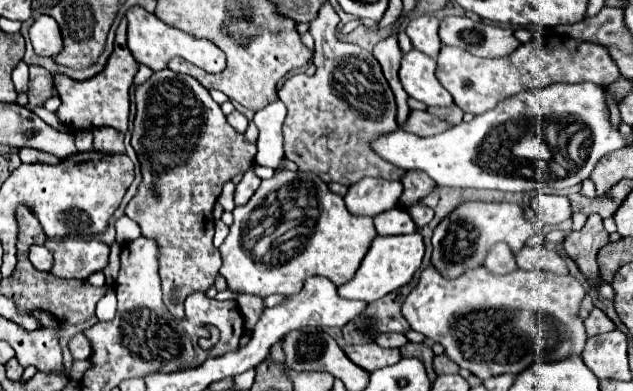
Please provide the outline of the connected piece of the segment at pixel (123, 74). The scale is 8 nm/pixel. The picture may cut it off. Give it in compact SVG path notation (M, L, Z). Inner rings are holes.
M125 20L117 28L115 48L105 64L105 68L87 80L73 80L65 74L55 74L55 88L59 98L63 100L61 108L57 110L57 118L63 126L67 126L73 134L95 130L101 126L117 128L119 132L127 132L127 118L129 118L129 88L133 84L133 76L139 70L139 64L133 60L131 50L127 48L127 34L125 34Z

